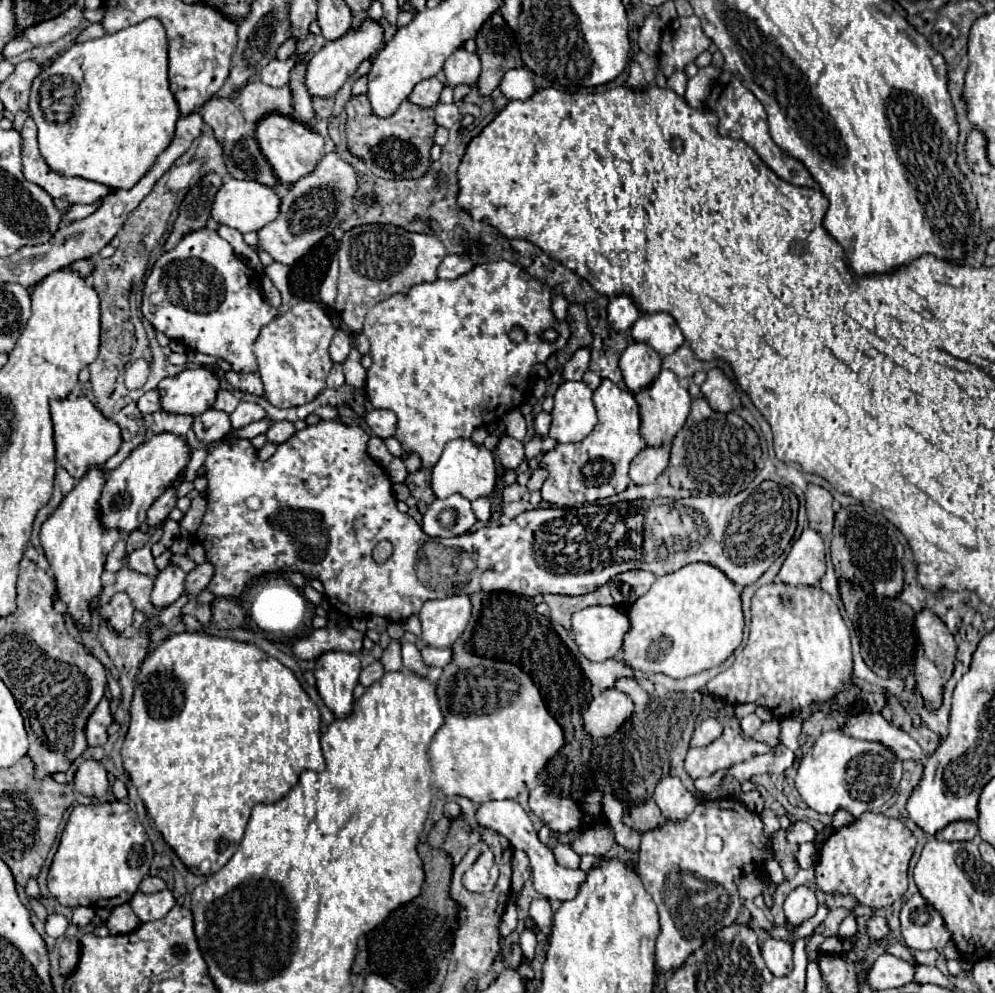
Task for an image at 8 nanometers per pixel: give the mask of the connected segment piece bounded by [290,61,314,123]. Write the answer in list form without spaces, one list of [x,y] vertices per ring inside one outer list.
[[[300,61],[292,71],[290,89],[294,95],[294,107],[296,107],[298,115],[302,117],[304,123],[310,123],[314,119],[314,109],[312,109],[312,97],[308,95],[306,85],[304,85],[304,73],[306,73],[306,63]]]

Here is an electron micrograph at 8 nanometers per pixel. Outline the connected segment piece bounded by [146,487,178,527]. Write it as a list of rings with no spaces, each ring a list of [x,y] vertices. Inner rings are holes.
[[[168,487],[156,501],[154,501],[154,505],[148,509],[148,517],[146,517],[146,523],[150,525],[150,527],[154,527],[156,523],[162,523],[166,517],[168,517],[168,513],[176,507],[176,487]]]

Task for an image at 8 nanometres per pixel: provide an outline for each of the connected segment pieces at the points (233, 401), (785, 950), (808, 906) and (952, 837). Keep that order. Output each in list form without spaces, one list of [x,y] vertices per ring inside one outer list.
[[[218,391],[216,395],[216,401],[214,401],[214,409],[218,411],[226,411],[226,413],[232,413],[236,409],[240,401],[230,393],[230,391]]]
[[[768,937],[762,945],[762,957],[766,967],[776,977],[786,977],[792,973],[792,943]]]
[[[798,887],[784,901],[786,923],[790,923],[792,927],[798,927],[806,919],[810,919],[816,913],[816,909],[818,909],[818,903],[816,903],[814,889]]]
[[[956,821],[956,823],[950,823],[948,827],[942,829],[942,839],[944,841],[972,841],[978,833],[978,827],[976,823],[970,823],[970,821]]]

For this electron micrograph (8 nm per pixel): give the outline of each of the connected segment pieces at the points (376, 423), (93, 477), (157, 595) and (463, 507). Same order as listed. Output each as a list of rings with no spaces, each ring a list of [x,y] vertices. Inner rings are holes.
[[[374,409],[366,415],[366,425],[370,429],[370,433],[378,435],[380,439],[388,439],[396,433],[396,415],[392,411],[382,411],[382,409]]]
[[[100,467],[90,469],[78,481],[78,485],[62,499],[58,509],[44,521],[42,531],[40,531],[40,543],[50,563],[50,571],[52,571],[54,585],[56,585],[56,603],[64,605],[62,607],[64,615],[68,619],[74,619],[82,631],[90,627],[92,601],[102,591],[100,575],[104,571],[106,555],[112,551],[116,541],[122,537],[120,531],[116,529],[106,531],[100,523],[98,499],[100,499],[104,481],[106,481],[106,475]]]
[[[170,563],[154,581],[154,589],[150,597],[152,603],[160,609],[174,603],[184,593],[184,581],[186,581],[186,573],[178,565]]]
[[[454,493],[428,505],[428,511],[422,519],[422,529],[430,537],[456,537],[468,533],[476,521],[478,519],[470,507],[470,501]]]

